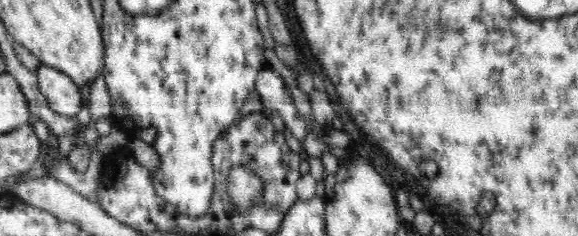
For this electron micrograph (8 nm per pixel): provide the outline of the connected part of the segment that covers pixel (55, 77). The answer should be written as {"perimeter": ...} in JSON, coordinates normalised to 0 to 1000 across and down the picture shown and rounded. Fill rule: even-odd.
{"perimeter":[[[80,271],[66,280],[61,305],[66,314],[69,386],[83,424],[90,470],[104,487],[131,496],[142,462],[142,403],[135,356],[107,297]]]}

